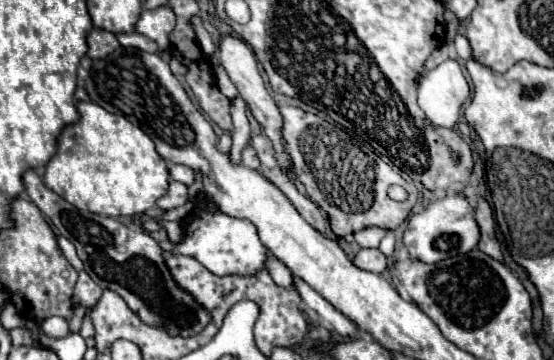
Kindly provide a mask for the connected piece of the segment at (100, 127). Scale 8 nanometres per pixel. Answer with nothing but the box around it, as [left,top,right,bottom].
[44,102,168,216]

